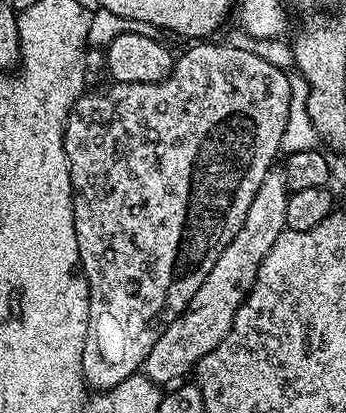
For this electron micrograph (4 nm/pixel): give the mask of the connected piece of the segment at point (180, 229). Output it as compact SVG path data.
M196 42L193 48L188 48L184 53L175 57L172 65L172 73L158 82L142 82L141 84L117 84L113 83L112 88L105 92L85 91L84 95L76 99L76 104L72 108L72 113L68 116L68 121L64 127L64 149L68 159L68 169L70 170L70 186L72 187L72 209L74 210L74 230L78 238L78 250L80 251L80 266L83 271L86 282L88 283L88 329L86 330L86 342L82 346L82 370L84 371L84 382L89 389L107 390L113 388L115 384L120 384L126 378L137 375L144 367L144 359L150 354L154 342L164 333L164 327L176 316L181 316L191 304L198 286L206 282L206 274L214 270L214 262L218 262L218 254L230 246L230 238L242 230L242 222L246 218L246 210L250 210L250 202L254 202L254 194L258 194L258 186L262 186L262 178L273 171L276 156L281 155L280 143L282 142L282 133L286 131L286 114L290 114L290 82L288 81L288 72L280 69L278 65L271 64L264 56L259 56L256 52L251 52L248 48L239 48L236 44L208 44L212 42Z

